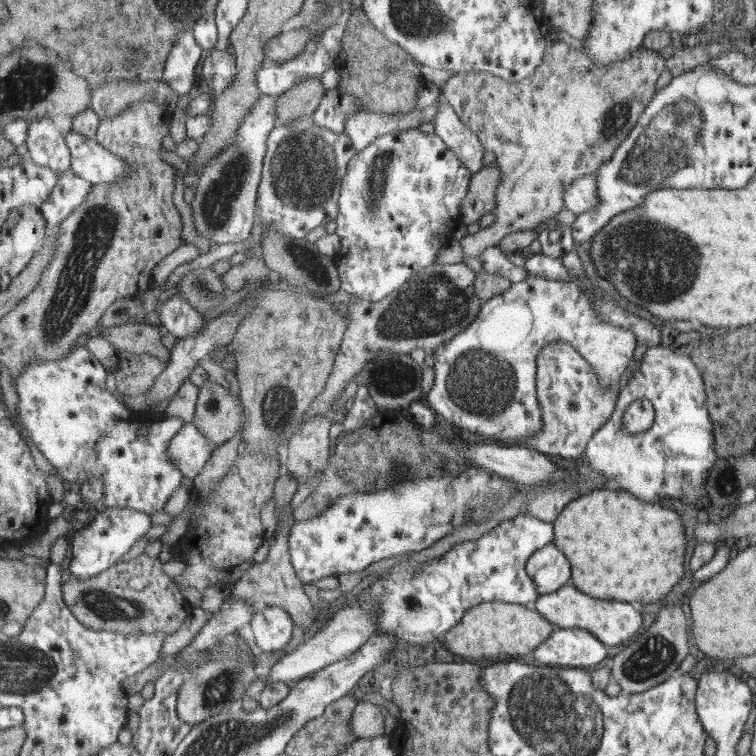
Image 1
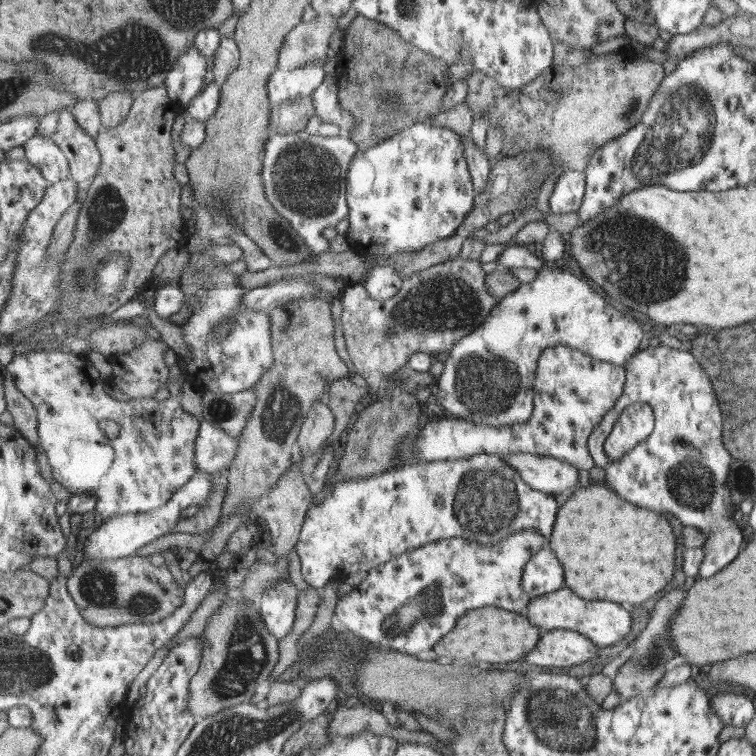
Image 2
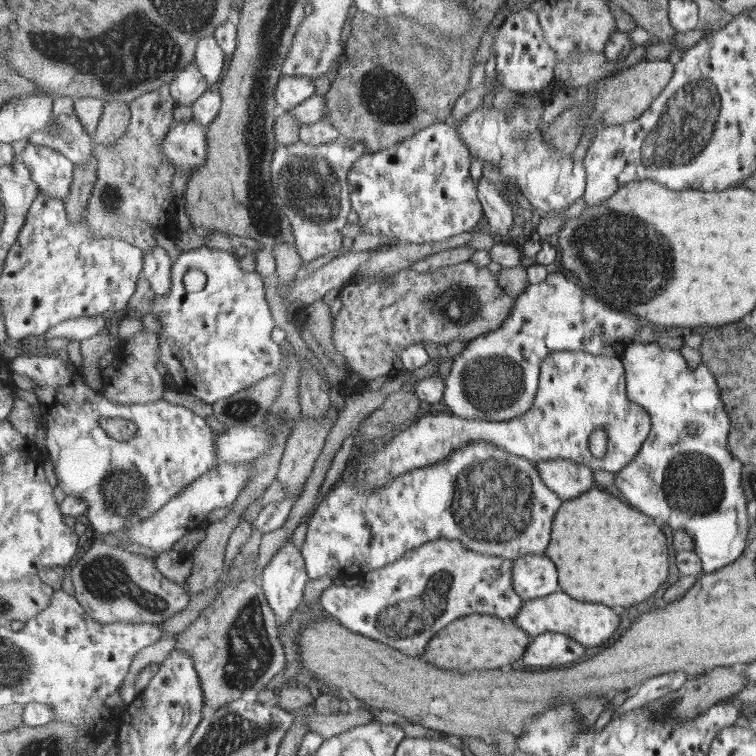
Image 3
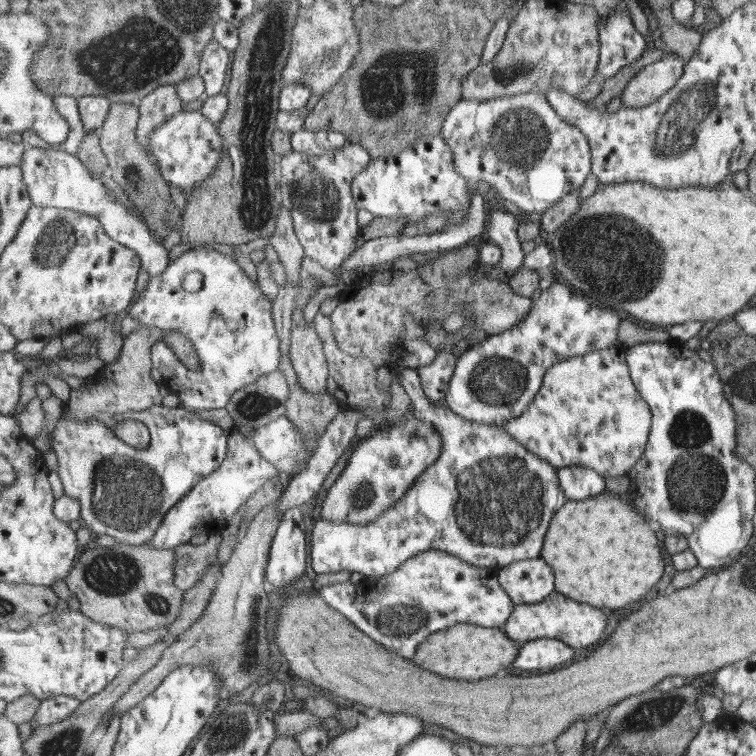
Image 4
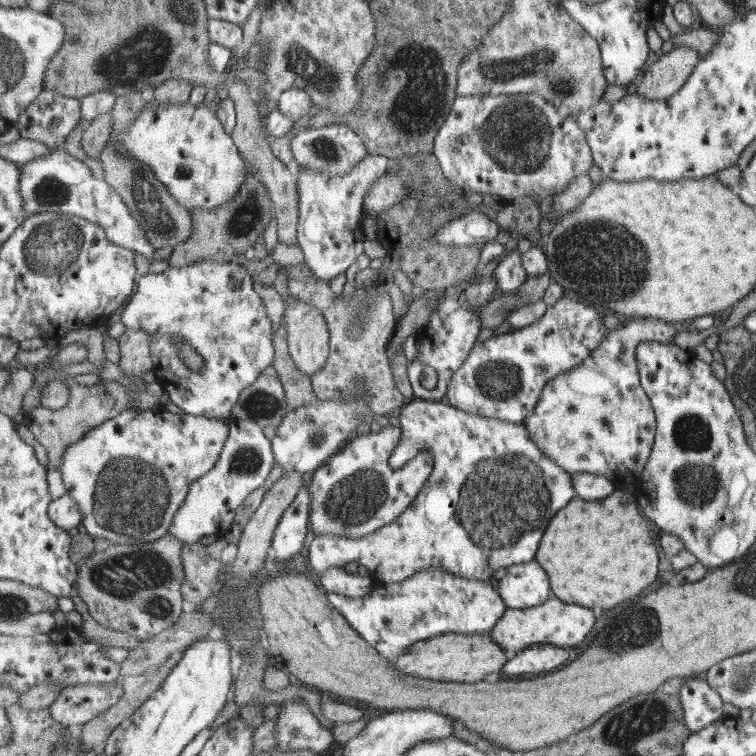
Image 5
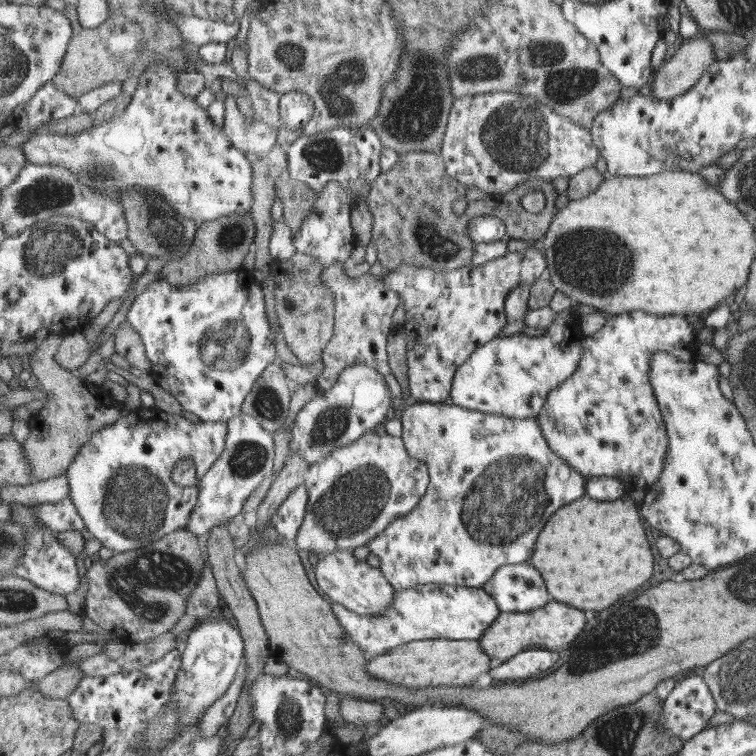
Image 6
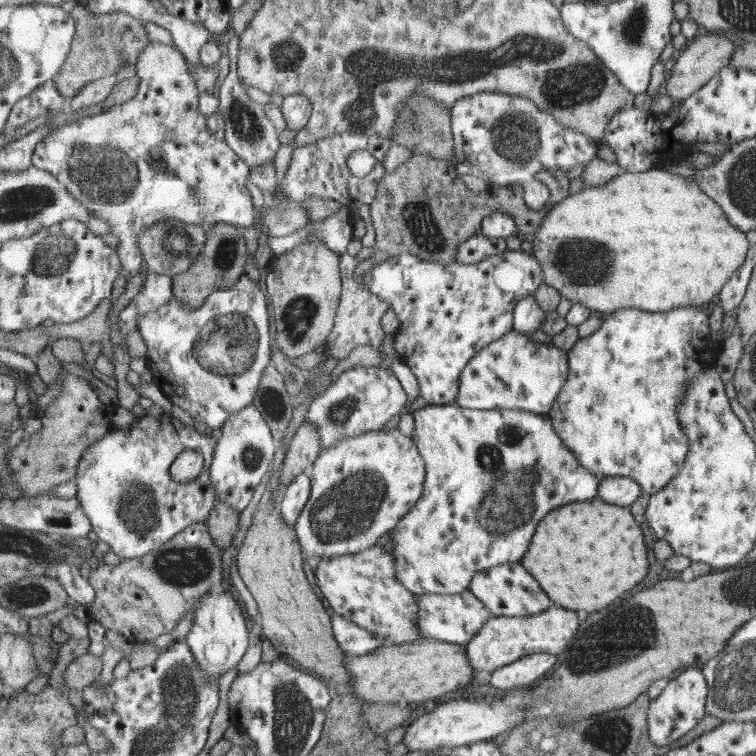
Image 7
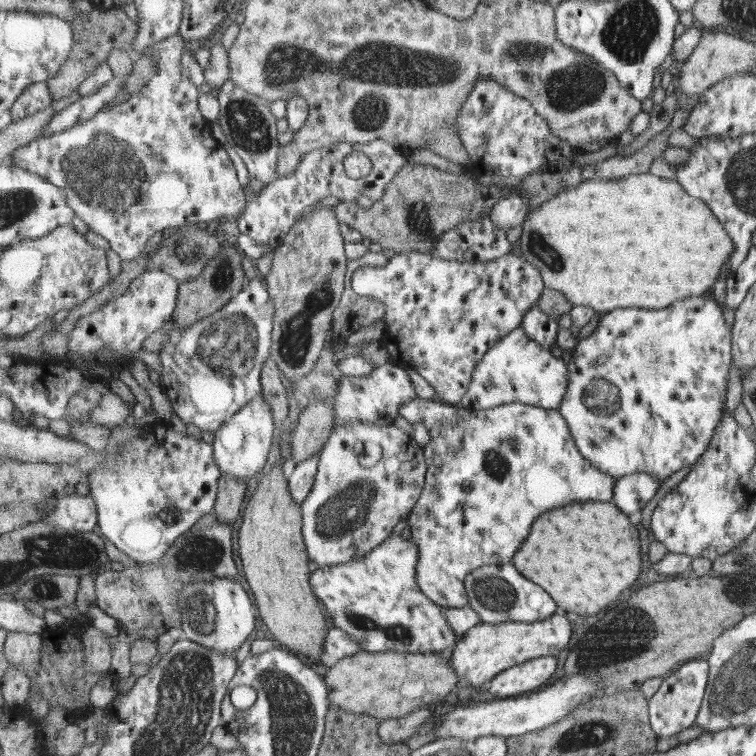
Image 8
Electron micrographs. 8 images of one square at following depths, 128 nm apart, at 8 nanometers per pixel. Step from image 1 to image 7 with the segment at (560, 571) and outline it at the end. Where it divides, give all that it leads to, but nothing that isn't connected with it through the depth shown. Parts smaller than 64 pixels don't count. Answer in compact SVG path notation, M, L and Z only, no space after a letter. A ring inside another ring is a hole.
M507 563L479 572L471 582L469 590L487 605L493 617L537 616L545 613L553 604L547 592L539 586L537 578L531 574L530 570L527 570L523 563Z

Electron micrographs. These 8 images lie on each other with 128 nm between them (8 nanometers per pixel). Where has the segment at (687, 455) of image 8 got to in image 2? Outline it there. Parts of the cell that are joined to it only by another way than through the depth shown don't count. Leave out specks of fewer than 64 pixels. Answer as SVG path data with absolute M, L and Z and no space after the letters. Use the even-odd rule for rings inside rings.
M565 345L551 346L547 348L545 352L542 353L542 357L539 360L538 373L536 374L536 379L534 382L534 414L531 416L529 422L523 422L523 424L513 424L513 426L487 426L487 424L477 424L477 422L471 422L469 420L464 420L463 418L450 417L441 418L441 420L429 421L423 426L423 429L419 432L419 438L415 440L415 450L411 453L416 454L419 461L431 461L434 460L447 460L447 461L457 461L463 458L469 458L477 454L485 452L485 454L499 454L500 456L505 455L505 453L517 453L517 452L527 452L531 454L538 455L551 455L552 457L558 458L559 460L568 462L572 466L581 470L584 474L591 470L595 466L594 458L589 450L589 437L594 432L594 429L602 422L602 419L606 417L608 413L614 410L617 402L622 398L624 394L624 389L627 384L626 378L626 368L621 366L614 366L613 364L607 362L600 362L590 355L583 353L581 350L571 348ZM631 406L616 421L606 442L609 459L617 461L629 450L647 440L654 428L654 412L644 406Z

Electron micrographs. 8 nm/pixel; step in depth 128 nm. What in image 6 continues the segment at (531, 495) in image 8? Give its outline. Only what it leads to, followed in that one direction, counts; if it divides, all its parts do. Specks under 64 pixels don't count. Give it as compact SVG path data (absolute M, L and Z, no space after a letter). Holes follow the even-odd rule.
M417 402L409 404L402 412L402 422L400 441L407 446L406 451L413 458L426 462L430 468L430 485L409 514L397 518L369 541L368 550L380 559L379 567L395 589L410 589L427 583L483 587L501 566L529 562L535 552L535 540L549 518L559 508L587 494L587 478L551 450L537 417L509 418L501 414L481 413L450 402ZM509 456L527 456L545 468L547 480L543 480L543 486L537 486L537 496L545 494L549 506L543 512L543 524L537 524L525 538L501 546L481 544L463 524L465 498L469 496L471 500L473 483L489 464Z

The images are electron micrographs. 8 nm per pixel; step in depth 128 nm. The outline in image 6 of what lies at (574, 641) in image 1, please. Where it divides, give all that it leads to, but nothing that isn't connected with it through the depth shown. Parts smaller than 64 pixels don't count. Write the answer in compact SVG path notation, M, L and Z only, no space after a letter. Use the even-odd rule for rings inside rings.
M531 648L515 655L491 670L491 676L498 680L523 681L535 678L537 674L553 668L561 660L559 651Z

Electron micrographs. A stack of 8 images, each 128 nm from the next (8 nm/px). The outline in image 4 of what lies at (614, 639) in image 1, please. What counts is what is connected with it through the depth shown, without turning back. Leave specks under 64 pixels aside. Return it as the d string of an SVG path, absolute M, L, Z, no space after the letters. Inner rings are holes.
M555 591L545 601L535 604L516 605L510 620L502 626L505 633L518 644L525 644L542 638L563 639L567 645L575 648L587 648L599 642L607 632L609 620L603 610L587 604L579 604L575 599Z

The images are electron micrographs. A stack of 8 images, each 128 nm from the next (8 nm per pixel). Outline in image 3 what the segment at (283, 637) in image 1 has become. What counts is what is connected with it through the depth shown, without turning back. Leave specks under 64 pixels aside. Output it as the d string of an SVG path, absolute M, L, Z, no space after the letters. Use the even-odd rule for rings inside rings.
M287 540L285 546L275 554L275 558L269 562L261 575L261 583L263 590L273 608L280 626L289 624L289 620L293 618L293 614L297 612L297 608L301 608L303 604L305 589L310 580L307 574L307 564L303 558L303 550L298 550L292 543Z

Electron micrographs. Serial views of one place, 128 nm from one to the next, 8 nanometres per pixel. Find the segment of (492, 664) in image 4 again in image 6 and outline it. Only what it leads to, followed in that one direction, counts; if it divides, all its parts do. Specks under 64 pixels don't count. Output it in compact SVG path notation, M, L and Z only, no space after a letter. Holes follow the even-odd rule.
M435 639L413 641L383 654L370 657L367 669L373 677L405 687L469 686L481 674L491 673L491 655L485 653L481 641Z

